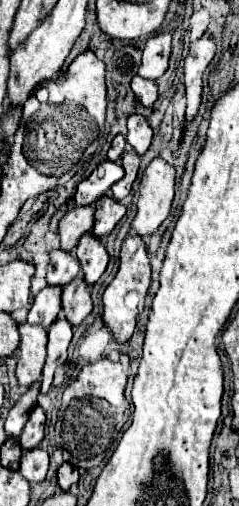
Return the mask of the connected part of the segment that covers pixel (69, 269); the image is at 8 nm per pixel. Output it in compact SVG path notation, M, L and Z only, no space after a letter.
M50 251L50 263L48 263L48 273L46 273L46 281L48 285L58 285L64 287L70 281L76 279L80 271L80 263L76 257L72 257L66 251Z

